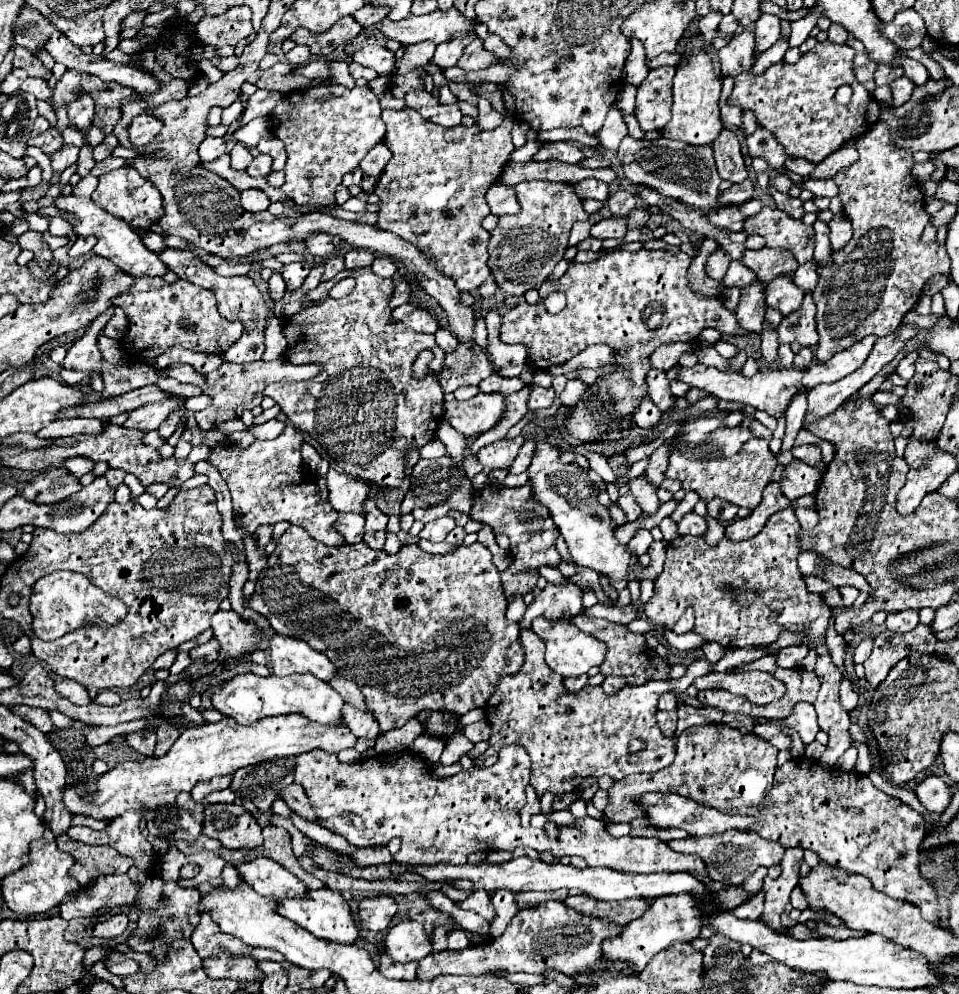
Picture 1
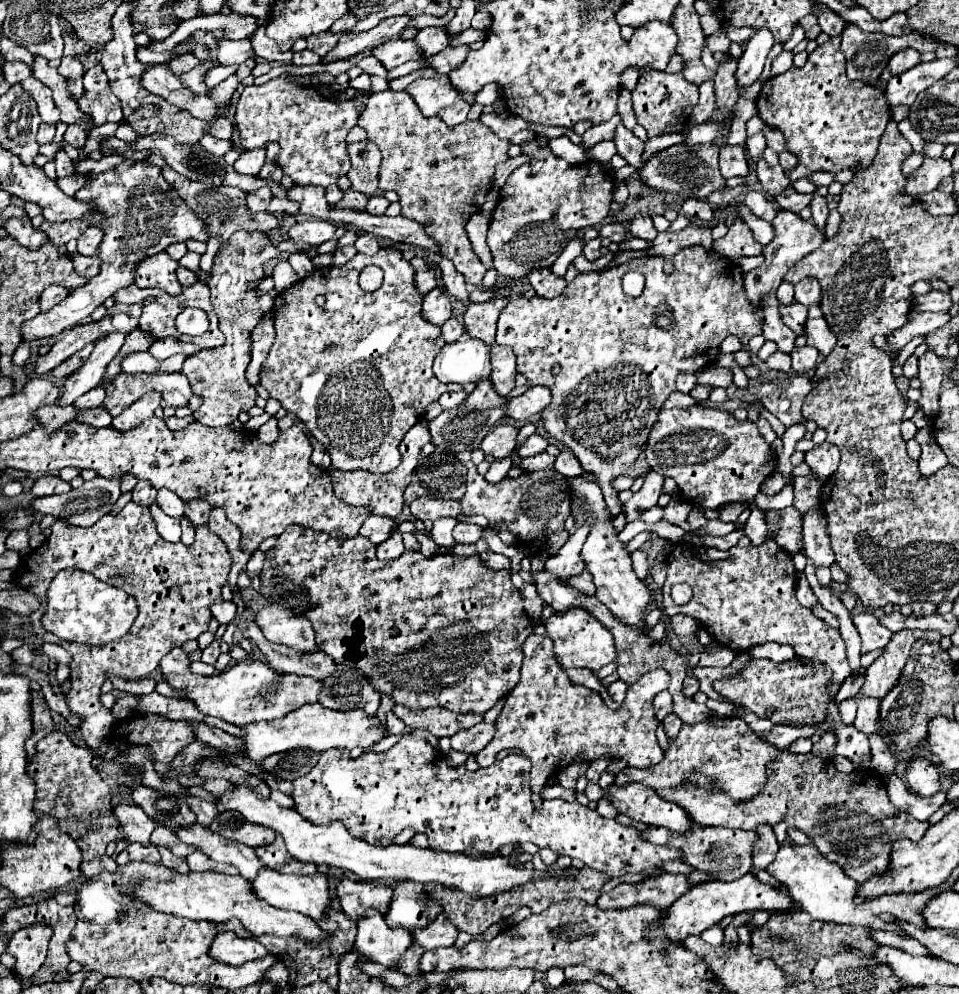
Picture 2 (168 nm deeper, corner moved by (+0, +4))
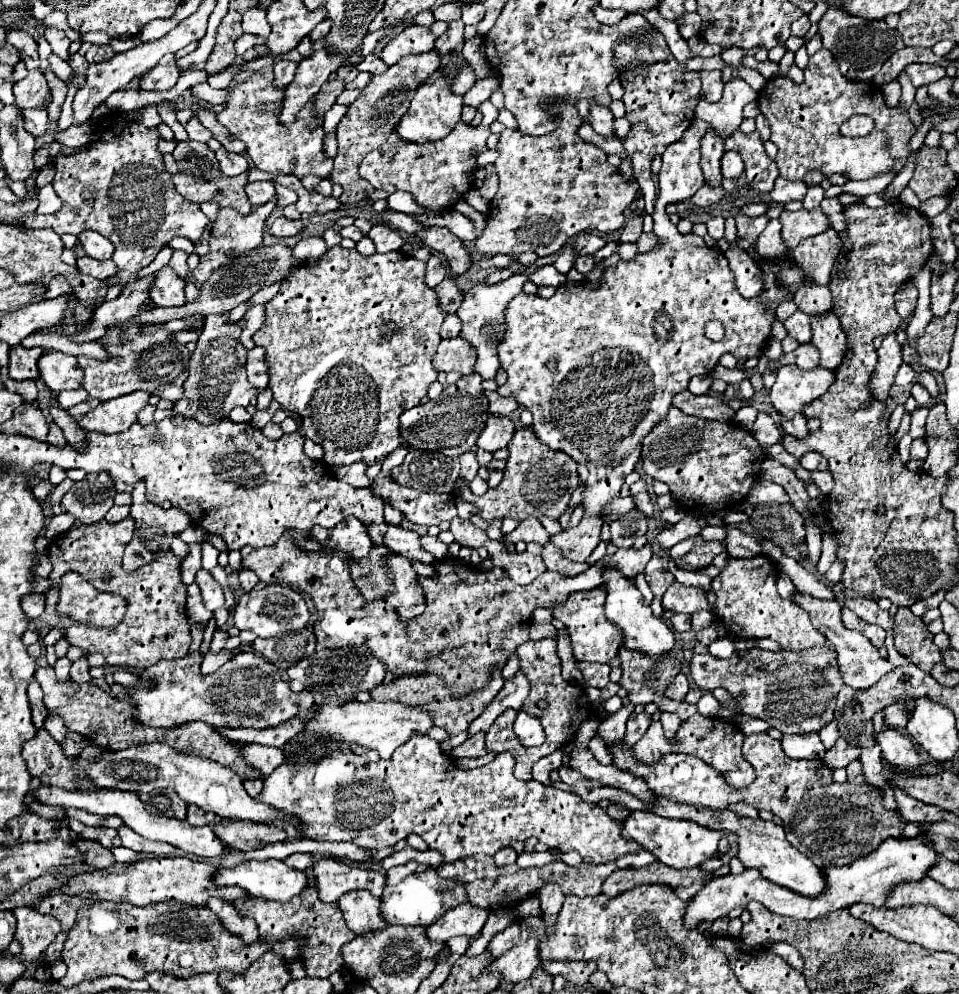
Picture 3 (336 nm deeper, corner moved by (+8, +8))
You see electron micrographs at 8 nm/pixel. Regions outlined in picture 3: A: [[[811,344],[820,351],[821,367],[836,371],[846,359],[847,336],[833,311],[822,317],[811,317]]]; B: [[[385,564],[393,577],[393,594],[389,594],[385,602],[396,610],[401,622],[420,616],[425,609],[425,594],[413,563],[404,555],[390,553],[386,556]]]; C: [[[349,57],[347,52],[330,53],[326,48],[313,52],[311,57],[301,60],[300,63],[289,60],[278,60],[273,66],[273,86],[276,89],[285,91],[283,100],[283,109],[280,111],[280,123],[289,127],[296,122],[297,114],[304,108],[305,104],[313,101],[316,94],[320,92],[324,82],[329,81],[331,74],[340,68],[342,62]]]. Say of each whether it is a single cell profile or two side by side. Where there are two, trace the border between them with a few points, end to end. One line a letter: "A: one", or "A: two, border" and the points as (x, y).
A: one
B: one
C: two, border (298, 63), (294, 76), (285, 87), (285, 91)

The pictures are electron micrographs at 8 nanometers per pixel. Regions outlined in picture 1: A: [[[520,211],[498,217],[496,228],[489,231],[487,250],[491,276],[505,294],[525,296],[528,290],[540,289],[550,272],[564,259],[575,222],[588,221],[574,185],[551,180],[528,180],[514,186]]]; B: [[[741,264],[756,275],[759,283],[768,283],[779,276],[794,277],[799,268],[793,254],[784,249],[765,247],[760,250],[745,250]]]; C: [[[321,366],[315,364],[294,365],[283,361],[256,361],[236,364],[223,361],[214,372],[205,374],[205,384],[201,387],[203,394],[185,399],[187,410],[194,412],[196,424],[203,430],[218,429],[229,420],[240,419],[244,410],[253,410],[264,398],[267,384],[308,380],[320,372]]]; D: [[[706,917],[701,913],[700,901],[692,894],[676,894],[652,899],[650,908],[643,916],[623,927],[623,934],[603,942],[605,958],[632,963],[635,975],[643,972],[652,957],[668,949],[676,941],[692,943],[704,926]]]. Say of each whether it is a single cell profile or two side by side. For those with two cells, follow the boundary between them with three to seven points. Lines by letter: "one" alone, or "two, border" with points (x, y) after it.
A: one
B: one
C: two, border (203, 393), (209, 397), (209, 402), (206, 407), (194, 413)
D: one

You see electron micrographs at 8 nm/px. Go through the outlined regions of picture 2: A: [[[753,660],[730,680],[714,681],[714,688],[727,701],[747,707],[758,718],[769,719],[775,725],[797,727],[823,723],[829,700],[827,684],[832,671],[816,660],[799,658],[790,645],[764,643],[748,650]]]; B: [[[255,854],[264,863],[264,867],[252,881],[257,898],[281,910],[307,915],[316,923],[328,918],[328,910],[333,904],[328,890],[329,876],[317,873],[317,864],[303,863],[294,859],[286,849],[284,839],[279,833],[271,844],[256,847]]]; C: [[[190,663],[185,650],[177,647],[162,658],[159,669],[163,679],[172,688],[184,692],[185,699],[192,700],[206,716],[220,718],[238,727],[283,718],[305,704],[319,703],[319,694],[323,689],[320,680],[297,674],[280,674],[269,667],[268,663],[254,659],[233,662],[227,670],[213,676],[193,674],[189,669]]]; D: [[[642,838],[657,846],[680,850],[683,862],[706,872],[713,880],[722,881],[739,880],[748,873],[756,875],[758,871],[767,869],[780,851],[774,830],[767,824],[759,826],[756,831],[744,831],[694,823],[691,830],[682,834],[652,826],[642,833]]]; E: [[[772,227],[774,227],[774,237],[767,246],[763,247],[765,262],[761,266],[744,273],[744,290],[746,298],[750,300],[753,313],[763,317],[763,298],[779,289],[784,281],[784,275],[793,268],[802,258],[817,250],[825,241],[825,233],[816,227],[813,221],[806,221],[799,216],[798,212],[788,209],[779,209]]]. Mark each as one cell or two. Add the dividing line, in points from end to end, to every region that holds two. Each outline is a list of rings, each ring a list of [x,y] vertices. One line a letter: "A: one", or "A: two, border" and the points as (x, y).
A: two, border (796, 657), (780, 662), (765, 657), (753, 659)
B: two, border (264, 867), (266, 866), (284, 873), (317, 873)
C: one
D: two, border (756, 831), (756, 838), (751, 850), (751, 872)
E: one

